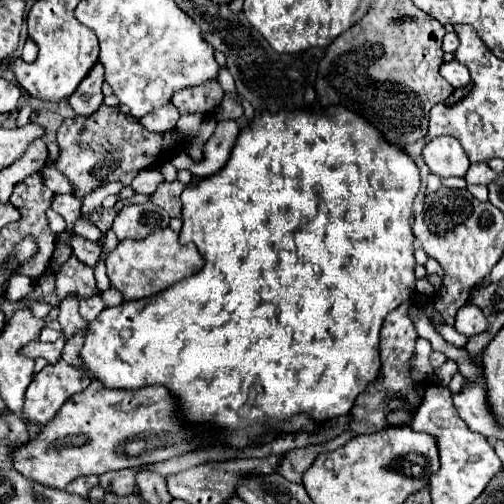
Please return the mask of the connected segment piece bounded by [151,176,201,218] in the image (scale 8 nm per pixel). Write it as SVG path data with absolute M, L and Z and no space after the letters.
M193 176L189 184L181 184L179 180L175 180L175 182L163 182L163 184L159 184L159 188L157 188L157 192L151 196L151 200L153 200L157 206L165 208L171 218L181 218L181 200L179 200L179 196L181 196L181 192L183 192L185 188L195 186L199 180L201 180L199 176Z

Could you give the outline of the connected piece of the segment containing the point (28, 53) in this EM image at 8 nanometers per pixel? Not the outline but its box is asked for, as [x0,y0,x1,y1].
[21,38,39,62]

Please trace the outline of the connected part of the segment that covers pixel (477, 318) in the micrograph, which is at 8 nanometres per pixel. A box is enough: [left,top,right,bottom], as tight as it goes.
[455,304,487,336]

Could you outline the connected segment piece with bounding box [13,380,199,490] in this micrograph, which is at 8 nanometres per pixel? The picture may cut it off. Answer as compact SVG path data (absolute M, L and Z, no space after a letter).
M91 380L91 384L81 394L71 396L59 408L51 424L45 424L27 444L13 450L13 468L33 482L63 490L79 476L101 476L109 470L141 468L145 464L163 462L189 452L197 442L199 440L191 440L191 430L183 428L177 420L175 400L165 388L149 386L141 390L109 390L99 380Z

